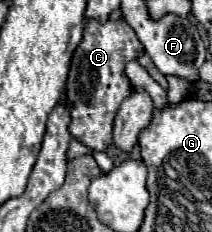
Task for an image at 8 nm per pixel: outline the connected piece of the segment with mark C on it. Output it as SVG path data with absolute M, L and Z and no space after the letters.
M122 18L116 22L108 20L104 24L96 20L86 22L84 38L72 58L68 84L66 84L66 96L74 104L70 134L96 152L106 150L106 146L112 142L114 116L118 112L120 102L132 90L124 74L124 64L128 60L136 60L140 52L142 52L140 40Z

